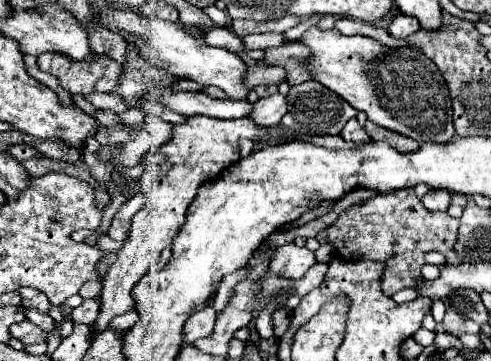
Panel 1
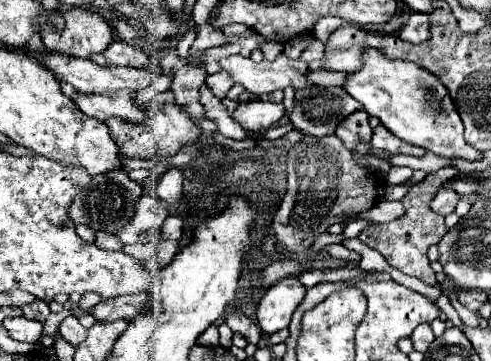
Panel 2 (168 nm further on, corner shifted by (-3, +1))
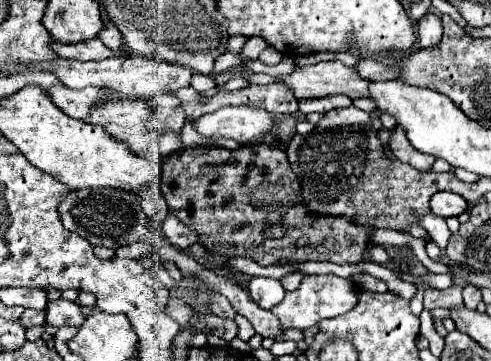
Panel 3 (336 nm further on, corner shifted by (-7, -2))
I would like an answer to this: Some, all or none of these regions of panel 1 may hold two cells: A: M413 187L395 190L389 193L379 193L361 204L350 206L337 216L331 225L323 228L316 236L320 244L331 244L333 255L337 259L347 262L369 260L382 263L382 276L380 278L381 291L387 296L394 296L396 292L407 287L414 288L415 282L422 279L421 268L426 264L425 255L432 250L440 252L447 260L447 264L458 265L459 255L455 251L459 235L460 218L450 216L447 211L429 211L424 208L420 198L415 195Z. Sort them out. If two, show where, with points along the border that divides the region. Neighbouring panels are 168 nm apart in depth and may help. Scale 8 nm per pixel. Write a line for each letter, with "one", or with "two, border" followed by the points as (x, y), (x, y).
A: one

